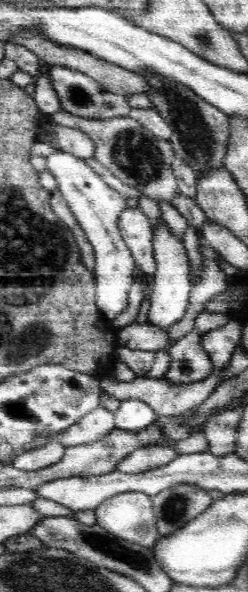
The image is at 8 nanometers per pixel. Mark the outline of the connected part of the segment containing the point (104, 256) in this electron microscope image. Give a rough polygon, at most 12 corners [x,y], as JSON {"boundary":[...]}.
{"boundary":[[57,151],[46,170],[92,244],[95,304],[127,308],[135,270],[118,227],[126,197],[85,160]]}

